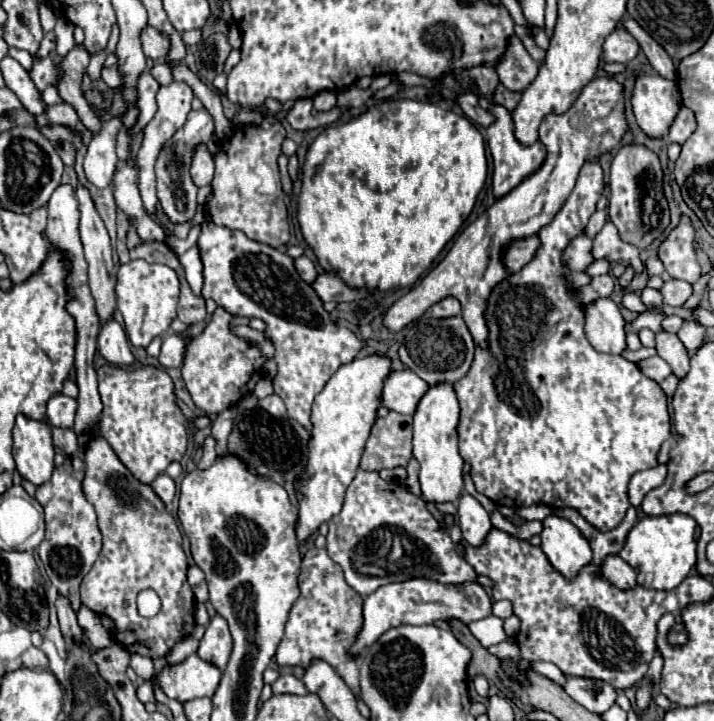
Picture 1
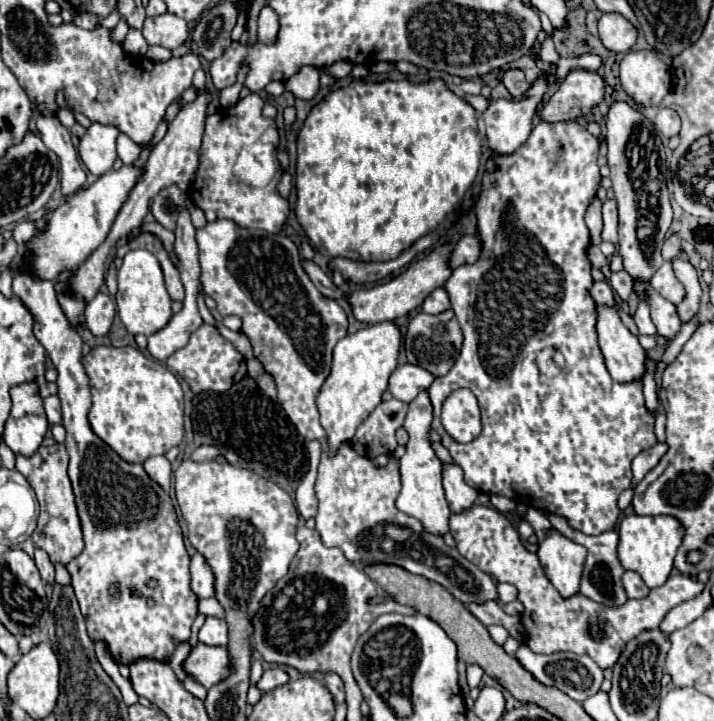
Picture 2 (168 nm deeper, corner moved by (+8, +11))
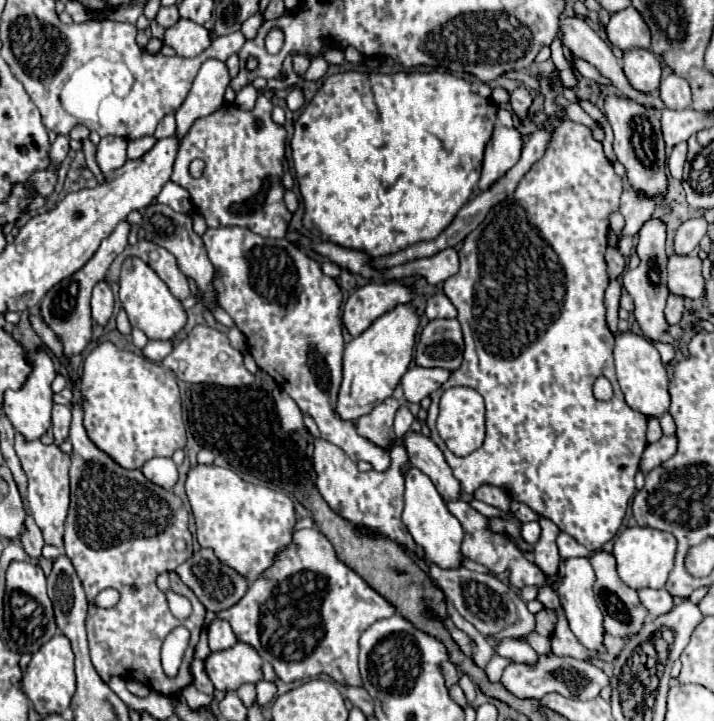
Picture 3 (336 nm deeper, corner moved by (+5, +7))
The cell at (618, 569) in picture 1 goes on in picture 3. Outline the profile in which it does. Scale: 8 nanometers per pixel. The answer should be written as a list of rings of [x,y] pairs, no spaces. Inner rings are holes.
[[[642,588],[638,590],[642,606],[650,612],[650,616],[662,616],[672,610],[674,598],[668,594],[668,590],[652,590],[652,588]]]

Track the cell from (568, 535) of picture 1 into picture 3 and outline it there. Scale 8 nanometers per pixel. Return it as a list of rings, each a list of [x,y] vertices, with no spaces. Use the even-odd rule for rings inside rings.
[[[562,558],[560,560],[560,568],[558,568],[558,594],[560,594],[560,604],[566,612],[570,630],[576,634],[576,638],[590,650],[602,650],[602,634],[604,634],[604,626],[602,626],[602,612],[594,600],[594,592],[592,592],[592,584],[594,584],[594,570],[588,558]]]

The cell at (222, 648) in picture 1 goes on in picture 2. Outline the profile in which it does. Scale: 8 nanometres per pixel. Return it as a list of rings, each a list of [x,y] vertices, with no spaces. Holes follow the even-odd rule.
[[[211,616],[205,620],[203,628],[199,630],[199,642],[209,646],[227,646],[227,636],[229,636],[227,622]]]

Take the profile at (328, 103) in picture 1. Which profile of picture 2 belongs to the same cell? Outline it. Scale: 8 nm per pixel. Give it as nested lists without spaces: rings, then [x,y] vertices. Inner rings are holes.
[[[299,68],[299,72],[295,76],[291,76],[291,80],[285,82],[285,88],[301,100],[311,100],[317,90],[319,90],[319,72],[317,68]]]

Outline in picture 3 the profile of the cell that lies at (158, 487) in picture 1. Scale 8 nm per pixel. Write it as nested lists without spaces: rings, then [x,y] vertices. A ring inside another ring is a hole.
[[[154,458],[154,460],[148,460],[142,466],[142,472],[144,472],[144,476],[150,482],[154,482],[154,484],[166,488],[166,490],[172,490],[176,480],[178,480],[178,468],[172,462],[172,458]]]

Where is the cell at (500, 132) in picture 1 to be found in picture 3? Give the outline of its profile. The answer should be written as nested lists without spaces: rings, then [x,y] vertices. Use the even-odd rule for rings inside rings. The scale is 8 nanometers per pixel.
[[[564,120],[562,124],[554,126],[544,156],[526,172],[526,176],[522,176],[522,180],[518,182],[512,198],[506,198],[500,204],[492,206],[488,216],[484,218],[484,222],[480,224],[480,228],[466,236],[466,240],[462,242],[462,248],[460,248],[460,272],[450,276],[444,282],[444,294],[450,298],[450,302],[458,310],[458,322],[460,322],[462,332],[464,332],[466,348],[464,348],[462,366],[456,372],[450,374],[450,378],[446,380],[446,384],[442,384],[440,390],[430,394],[432,404],[428,408],[428,418],[426,418],[426,424],[428,424],[430,432],[432,432],[432,442],[444,452],[446,462],[450,464],[454,476],[462,484],[462,492],[472,496],[474,490],[478,490],[484,484],[498,486],[506,494],[510,494],[512,500],[524,502],[534,512],[538,512],[540,516],[550,518],[562,532],[570,534],[576,542],[586,546],[590,552],[600,550],[604,542],[608,542],[608,540],[612,540],[616,536],[616,532],[618,532],[618,528],[620,528],[620,524],[624,520],[628,500],[636,492],[634,476],[638,472],[640,456],[642,456],[642,452],[644,452],[644,448],[648,444],[648,440],[646,440],[646,416],[626,404],[624,394],[622,394],[622,390],[618,386],[618,380],[616,380],[616,374],[614,374],[614,360],[610,356],[610,348],[614,346],[614,336],[608,330],[606,318],[604,318],[604,312],[606,312],[604,310],[604,290],[608,286],[608,274],[606,274],[606,262],[604,262],[608,214],[618,208],[620,194],[622,194],[622,180],[616,176],[616,172],[612,168],[612,162],[604,156],[602,144],[592,136],[592,130],[588,126],[576,124],[572,120]],[[598,376],[606,376],[612,382],[614,396],[608,402],[600,402],[592,394],[592,386],[594,386],[594,380]],[[454,386],[470,386],[476,392],[480,392],[480,396],[486,402],[486,440],[484,440],[484,444],[478,450],[474,450],[468,456],[452,454],[446,448],[444,440],[438,436],[438,430],[436,430],[440,396],[442,396],[444,390],[454,388]]]

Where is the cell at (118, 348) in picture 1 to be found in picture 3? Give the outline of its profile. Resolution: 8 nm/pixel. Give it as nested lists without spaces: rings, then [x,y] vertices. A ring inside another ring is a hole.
[[[98,282],[92,292],[92,320],[104,328],[112,318],[112,310],[114,310],[112,290],[108,288],[106,282]]]

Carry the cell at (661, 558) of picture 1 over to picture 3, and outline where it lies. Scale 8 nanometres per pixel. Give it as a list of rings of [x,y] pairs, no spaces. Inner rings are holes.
[[[632,526],[616,536],[612,554],[618,562],[620,578],[630,588],[634,588],[634,590],[638,590],[638,588],[664,588],[668,574],[672,570],[672,564],[674,564],[676,540],[674,540],[674,534],[670,534],[670,532],[662,532],[662,530],[648,528],[648,526],[644,526],[644,528]]]

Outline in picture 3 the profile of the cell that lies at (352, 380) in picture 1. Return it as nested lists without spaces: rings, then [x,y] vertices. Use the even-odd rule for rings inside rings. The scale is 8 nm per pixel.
[[[400,304],[380,316],[368,330],[352,338],[344,348],[344,376],[338,392],[336,412],[342,420],[356,422],[360,416],[370,414],[380,402],[392,396],[400,378],[408,370],[416,344],[418,316],[410,304]]]

